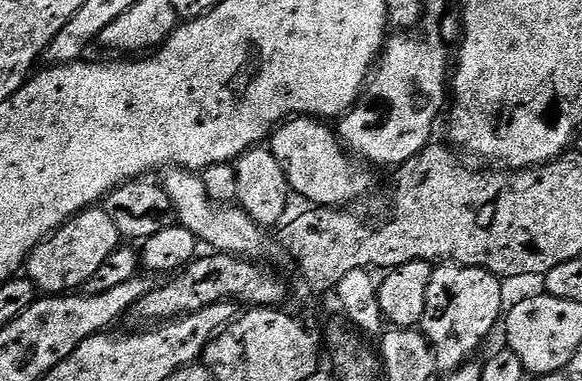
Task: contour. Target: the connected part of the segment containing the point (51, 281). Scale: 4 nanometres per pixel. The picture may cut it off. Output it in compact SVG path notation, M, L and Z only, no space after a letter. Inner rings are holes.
M102 206L84 208L31 251L25 265L25 275L35 283L40 293L48 296L71 294L82 289L89 278L93 278L93 273L100 266L105 266L105 262L120 246L117 226L113 226Z

